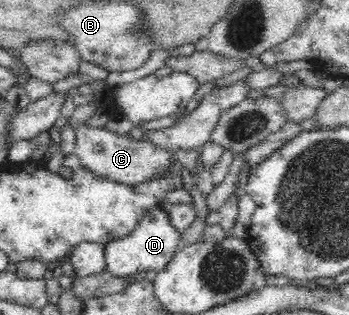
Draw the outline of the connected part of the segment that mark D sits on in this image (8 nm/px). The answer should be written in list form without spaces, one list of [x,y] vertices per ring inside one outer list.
[[[154,209],[150,215],[142,219],[132,235],[105,244],[106,271],[115,278],[143,279],[162,273],[172,263],[173,257],[181,250],[181,233],[170,225],[169,216],[162,209]]]

